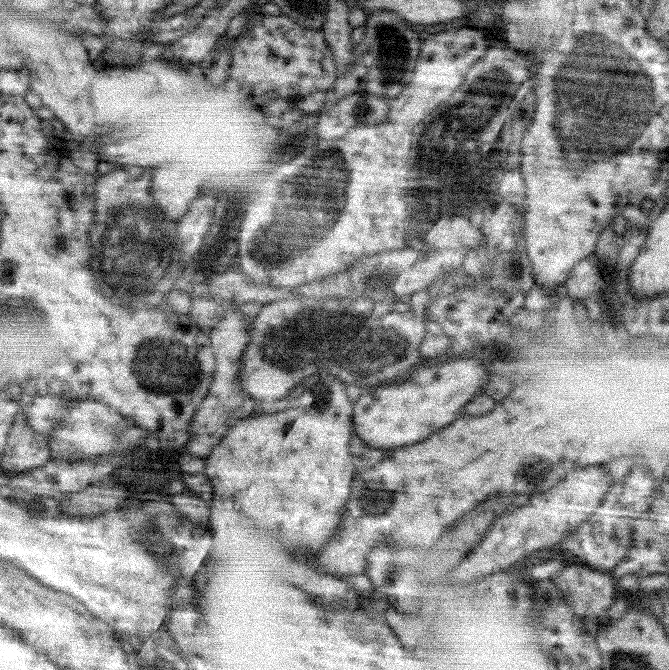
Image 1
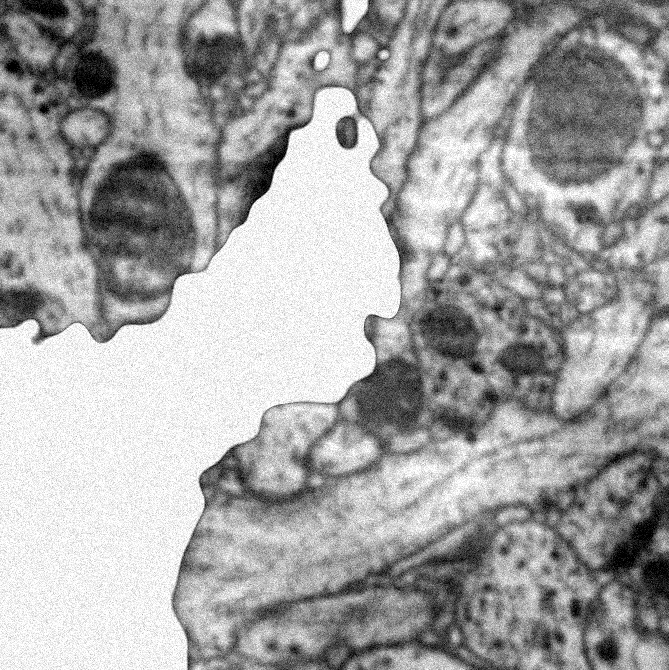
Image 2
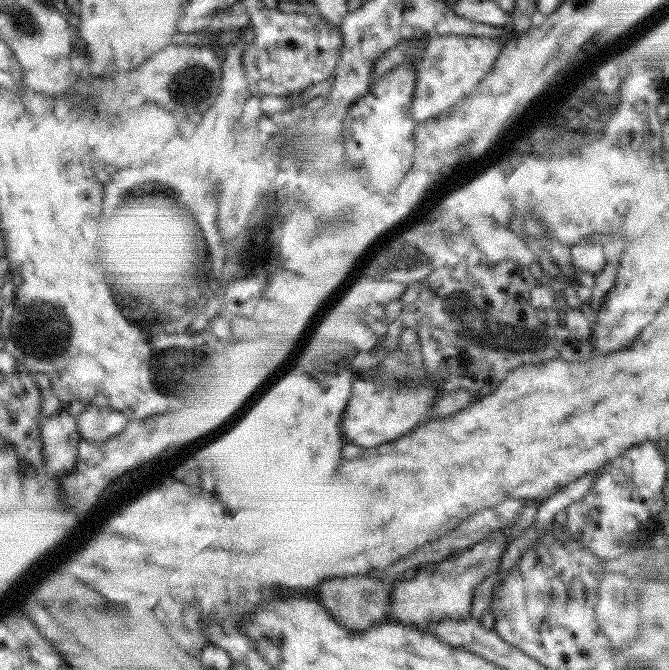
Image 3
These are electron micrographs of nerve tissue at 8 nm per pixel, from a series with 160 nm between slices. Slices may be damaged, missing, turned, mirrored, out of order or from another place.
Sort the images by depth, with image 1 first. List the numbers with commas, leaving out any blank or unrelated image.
1, 3, 2

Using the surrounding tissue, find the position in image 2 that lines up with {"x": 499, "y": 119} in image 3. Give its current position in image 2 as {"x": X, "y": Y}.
{"x": 502, "y": 86}

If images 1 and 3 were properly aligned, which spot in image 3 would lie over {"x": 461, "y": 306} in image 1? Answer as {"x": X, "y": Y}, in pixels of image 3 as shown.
{"x": 462, "y": 299}

